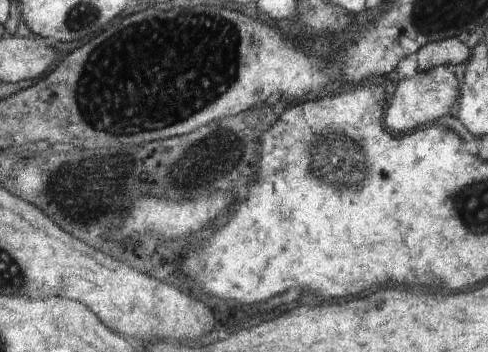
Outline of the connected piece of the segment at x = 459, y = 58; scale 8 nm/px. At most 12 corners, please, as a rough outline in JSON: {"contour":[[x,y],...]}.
{"contour":[[457,38],[427,43],[416,69],[464,63],[470,49]]}

